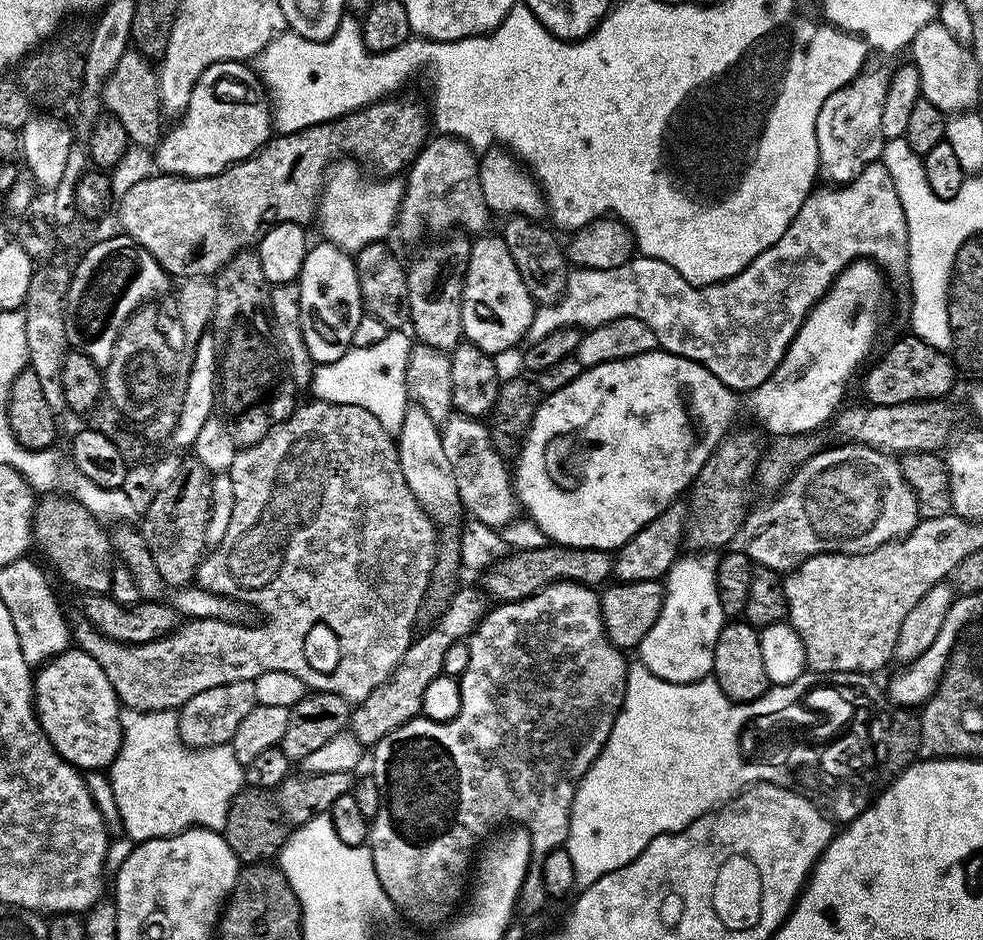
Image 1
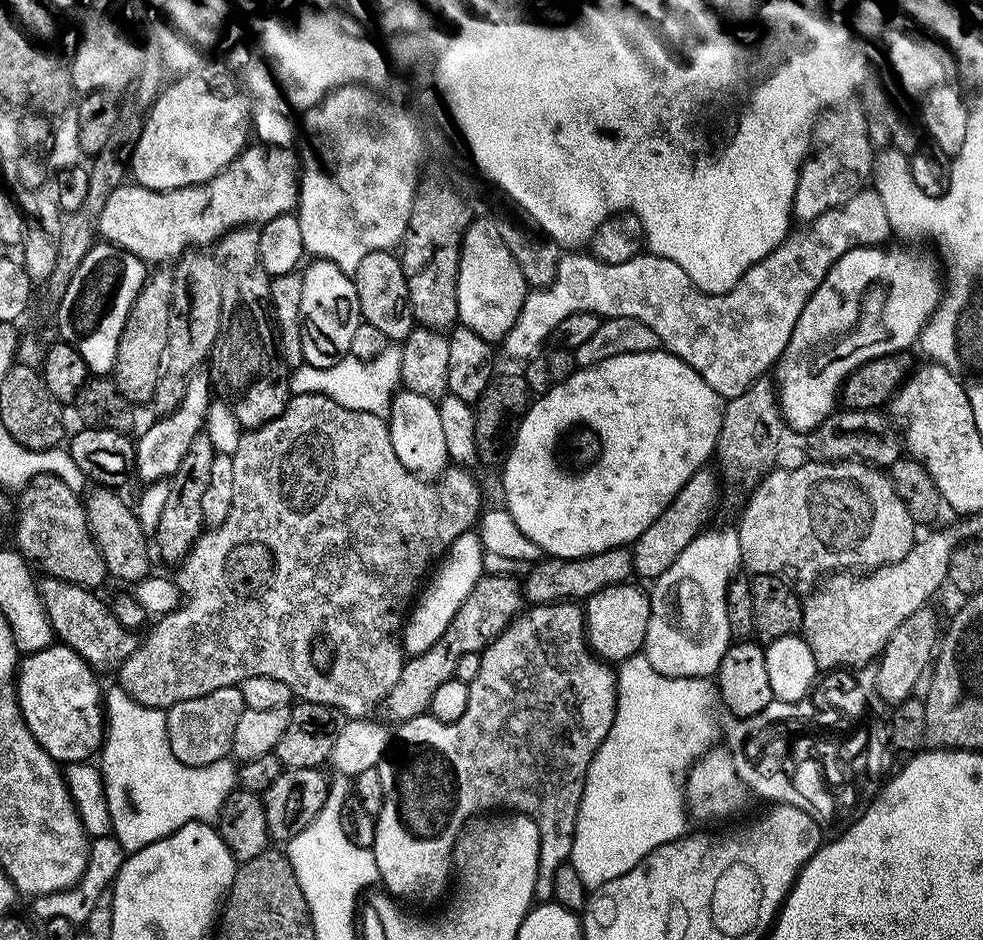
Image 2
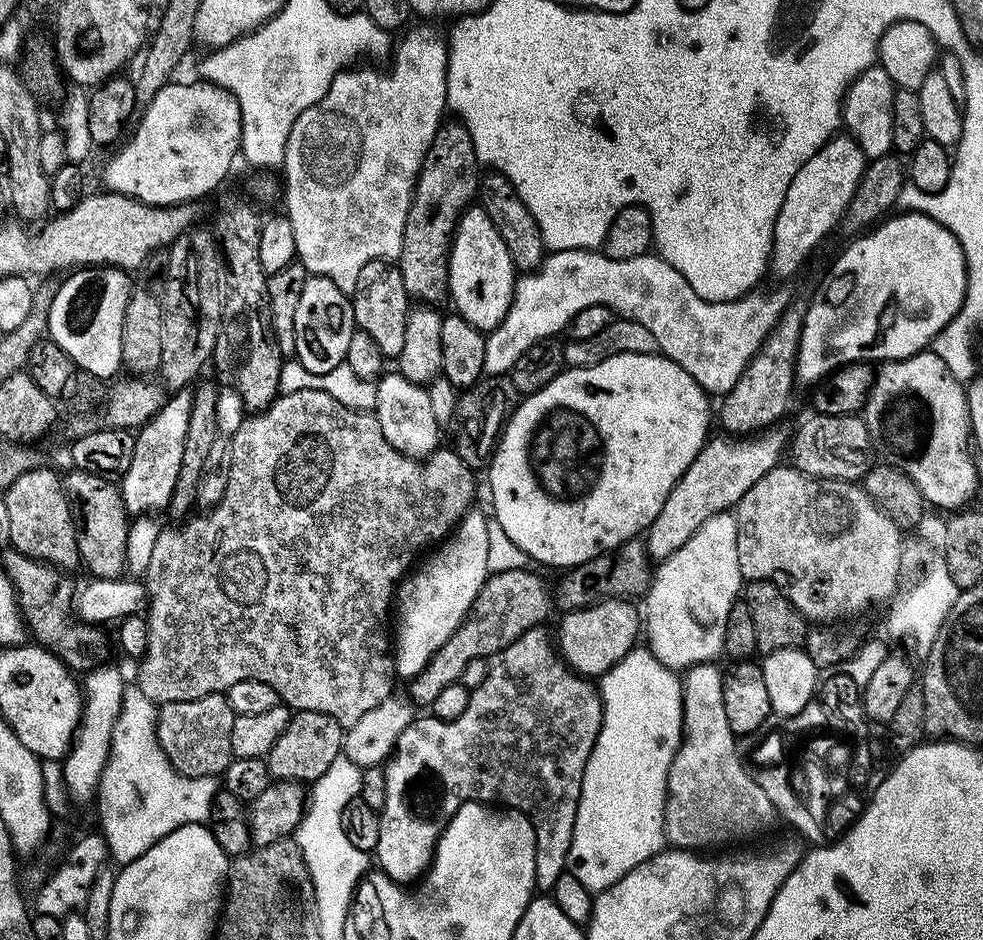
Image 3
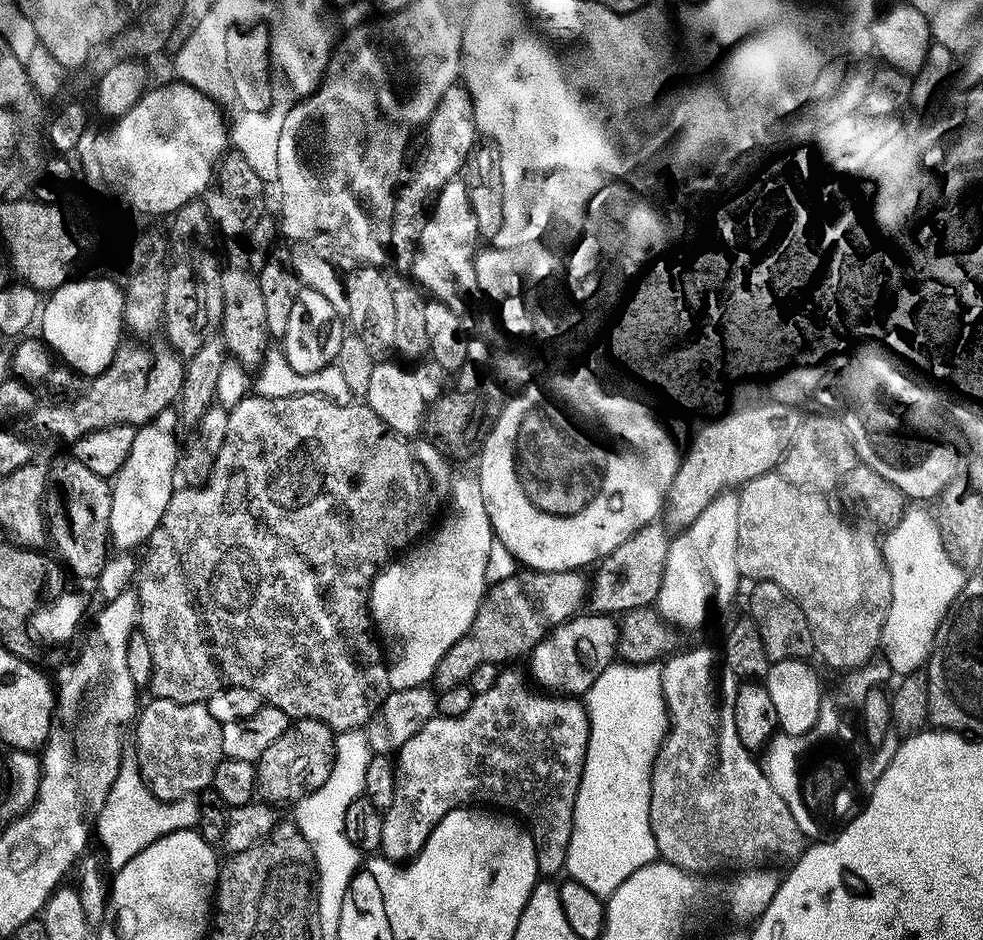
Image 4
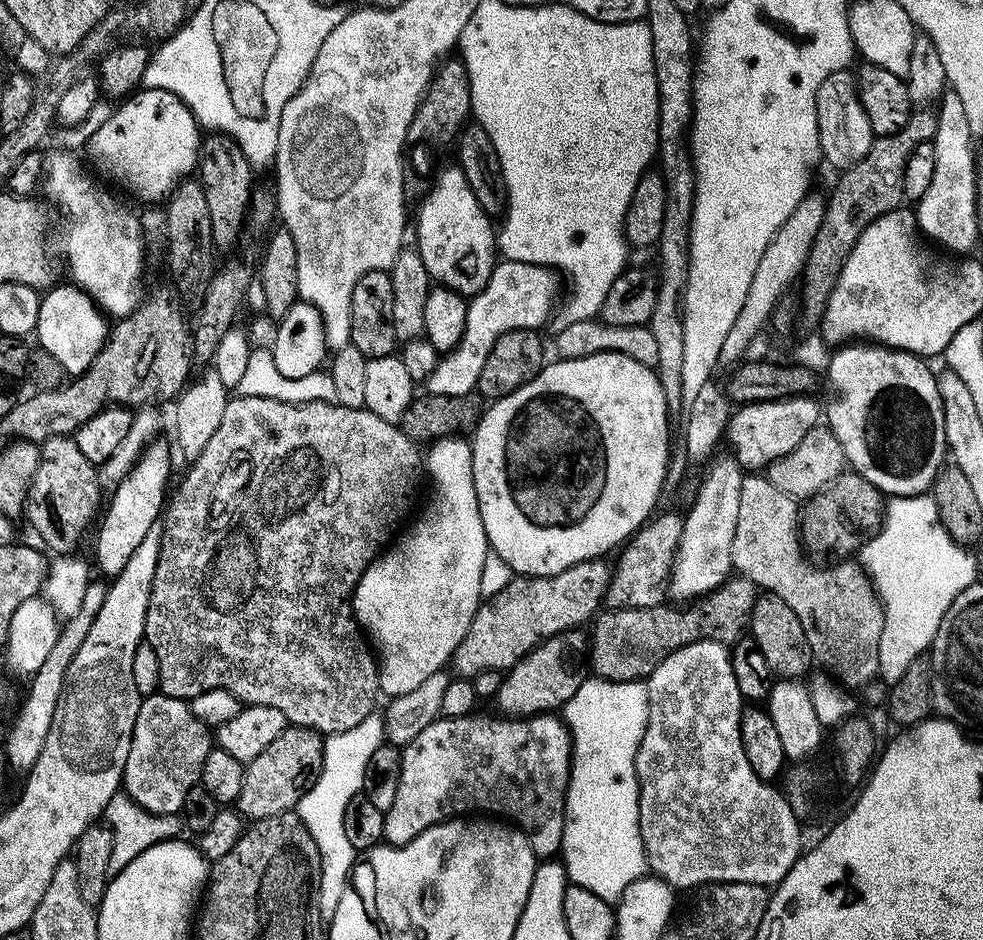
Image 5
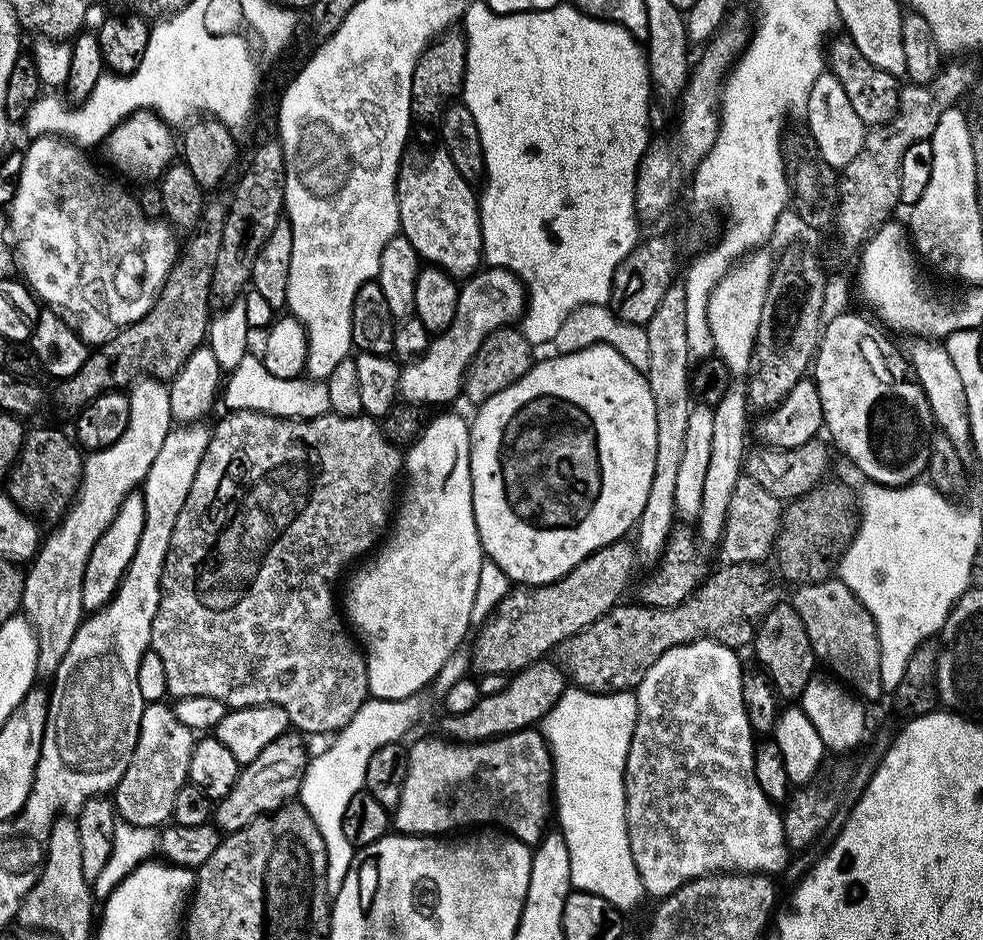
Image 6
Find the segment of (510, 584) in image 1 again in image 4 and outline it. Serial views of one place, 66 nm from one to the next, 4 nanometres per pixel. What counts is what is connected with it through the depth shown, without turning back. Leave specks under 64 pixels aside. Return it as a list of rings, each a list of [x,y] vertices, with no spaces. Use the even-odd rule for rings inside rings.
[[[660,522],[642,526],[630,534],[622,546],[615,548],[595,565],[596,573],[590,576],[588,585],[587,607],[596,614],[623,614],[630,610],[653,607],[662,586],[669,543],[669,529]]]

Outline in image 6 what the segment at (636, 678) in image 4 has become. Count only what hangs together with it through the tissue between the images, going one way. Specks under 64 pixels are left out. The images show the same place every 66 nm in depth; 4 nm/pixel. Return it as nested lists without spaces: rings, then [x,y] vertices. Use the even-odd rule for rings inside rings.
[[[568,686],[538,725],[552,749],[554,808],[558,816],[560,812],[558,828],[566,838],[566,850],[570,850],[573,889],[598,894],[598,898],[604,898],[621,910],[634,907],[646,896],[640,875],[634,866],[634,854],[630,854],[624,789],[626,754],[630,750],[630,738],[634,734],[637,714],[636,697],[631,691],[588,692],[585,688]]]

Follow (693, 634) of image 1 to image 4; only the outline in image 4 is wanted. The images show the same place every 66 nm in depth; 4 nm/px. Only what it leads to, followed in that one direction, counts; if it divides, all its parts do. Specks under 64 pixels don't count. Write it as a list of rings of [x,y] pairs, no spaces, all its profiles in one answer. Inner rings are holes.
[[[732,490],[714,498],[689,528],[671,537],[662,586],[654,605],[669,626],[676,630],[700,628],[707,622],[715,600],[718,607],[724,608],[735,598],[736,587],[742,584],[736,561],[737,542],[738,495]]]

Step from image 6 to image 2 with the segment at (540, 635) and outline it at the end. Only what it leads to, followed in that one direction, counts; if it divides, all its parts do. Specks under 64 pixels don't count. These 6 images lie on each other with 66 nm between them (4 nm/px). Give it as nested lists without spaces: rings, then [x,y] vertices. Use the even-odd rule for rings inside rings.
[[[485,574],[480,577],[480,581],[474,586],[472,593],[462,602],[458,614],[450,622],[446,634],[417,656],[408,656],[402,666],[402,674],[398,674],[398,682],[394,682],[394,690],[386,694],[382,705],[383,719],[399,726],[405,720],[424,716],[431,709],[432,699],[442,686],[442,682],[453,679],[457,675],[456,667],[460,664],[463,656],[475,657],[484,651],[488,644],[502,630],[506,630],[508,623],[520,615],[525,607],[526,601],[522,595],[522,584],[519,579],[514,580],[511,575],[489,575]]]

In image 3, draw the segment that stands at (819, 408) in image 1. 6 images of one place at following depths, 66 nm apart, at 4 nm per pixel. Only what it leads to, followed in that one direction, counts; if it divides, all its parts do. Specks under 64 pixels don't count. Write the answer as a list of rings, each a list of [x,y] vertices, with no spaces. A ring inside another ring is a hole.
[[[901,211],[899,215],[889,215],[871,230],[857,235],[853,244],[846,245],[844,253],[817,286],[812,301],[806,304],[804,329],[796,355],[799,383],[819,385],[848,364],[904,360],[918,355],[958,315],[967,293],[967,262],[958,238],[924,213]]]

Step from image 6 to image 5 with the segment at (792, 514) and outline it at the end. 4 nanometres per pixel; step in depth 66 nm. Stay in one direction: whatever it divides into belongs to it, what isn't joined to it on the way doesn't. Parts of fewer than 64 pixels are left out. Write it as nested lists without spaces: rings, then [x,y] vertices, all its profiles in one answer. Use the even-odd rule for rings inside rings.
[[[845,471],[803,505],[800,513],[800,539],[803,547],[813,557],[851,557],[848,555],[852,551],[853,555],[865,543],[869,535],[868,528],[875,529],[883,521],[885,507],[885,497],[876,487],[856,472]]]

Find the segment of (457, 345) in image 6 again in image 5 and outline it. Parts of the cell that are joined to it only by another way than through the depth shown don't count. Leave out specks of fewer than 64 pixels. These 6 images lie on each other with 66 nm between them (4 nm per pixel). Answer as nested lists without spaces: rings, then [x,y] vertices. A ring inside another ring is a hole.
[[[501,259],[494,267],[484,289],[468,300],[466,310],[466,330],[453,352],[441,355],[436,364],[436,369],[431,372],[426,381],[427,391],[434,396],[466,396],[476,392],[476,383],[482,374],[482,366],[494,346],[494,342],[503,332],[509,332],[515,328],[539,329],[539,324],[547,325],[554,312],[556,300],[556,276],[557,273],[543,264],[531,264],[530,262],[514,262]]]

